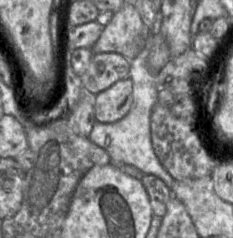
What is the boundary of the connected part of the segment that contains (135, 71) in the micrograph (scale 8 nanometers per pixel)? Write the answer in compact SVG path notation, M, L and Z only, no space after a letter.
M150 37L143 50L130 61L129 78L133 83L133 101L126 116L114 123L101 123L95 121L88 138L95 145L103 148L111 160L132 165L144 174L160 178L170 189L173 188L175 179L162 166L156 156L150 133L150 116L153 106L157 103L157 75L148 67L150 54Z

